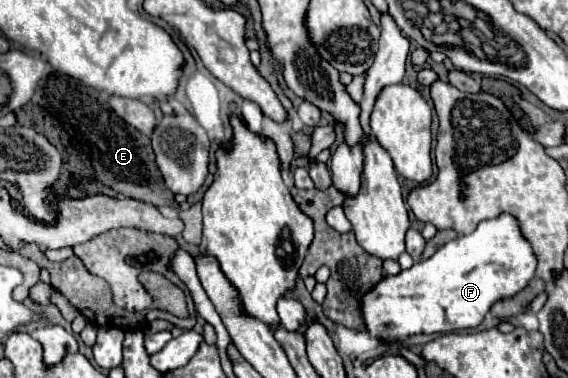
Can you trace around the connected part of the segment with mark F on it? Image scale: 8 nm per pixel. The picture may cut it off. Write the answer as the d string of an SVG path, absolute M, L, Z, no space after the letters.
M500 214L498 218L486 220L486 224L480 224L478 228L480 230L474 230L472 234L450 240L432 258L416 262L410 270L402 270L398 276L384 276L384 280L362 298L362 314L368 332L386 340L402 340L412 334L446 334L476 328L490 312L492 304L512 298L520 290L524 290L536 276L538 258L528 238L524 238L516 218L512 214Z

